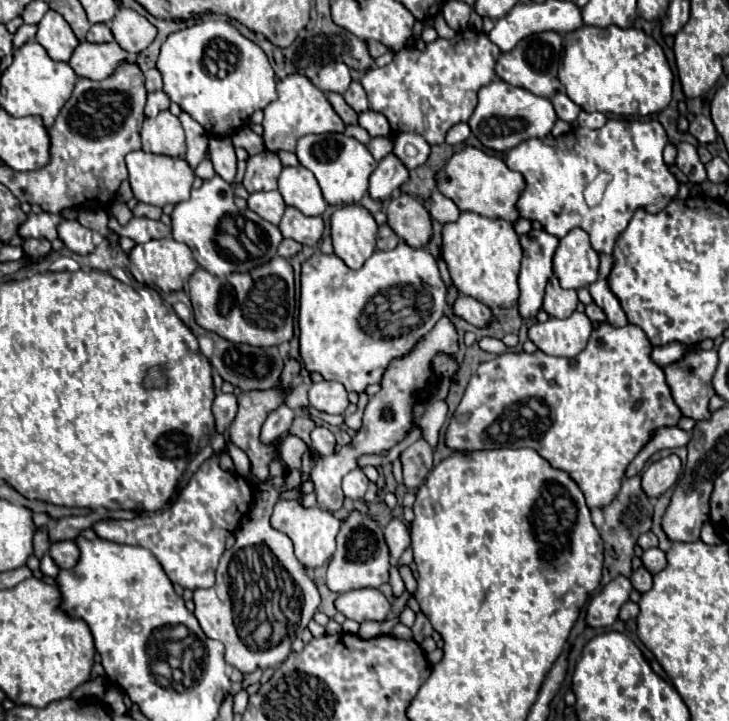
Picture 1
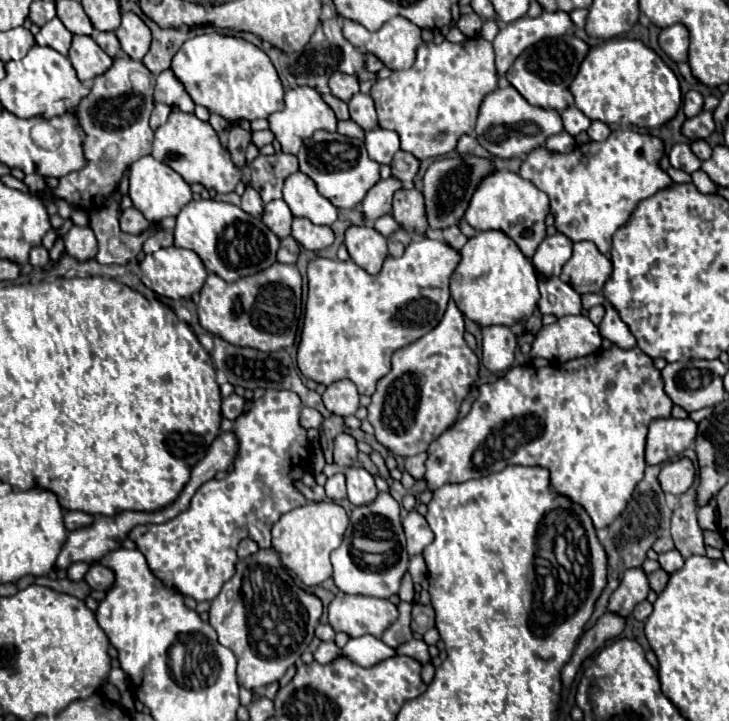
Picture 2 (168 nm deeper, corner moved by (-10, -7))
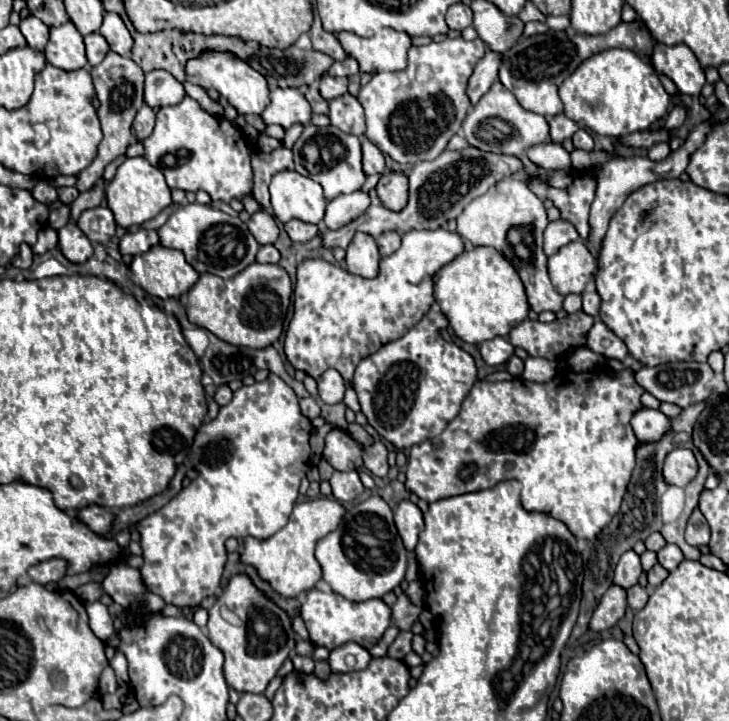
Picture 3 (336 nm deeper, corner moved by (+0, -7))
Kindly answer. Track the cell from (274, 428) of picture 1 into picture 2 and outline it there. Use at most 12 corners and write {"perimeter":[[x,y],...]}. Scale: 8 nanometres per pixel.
{"perimeter":[[302,408],[304,428],[318,428],[322,414],[314,408]]}

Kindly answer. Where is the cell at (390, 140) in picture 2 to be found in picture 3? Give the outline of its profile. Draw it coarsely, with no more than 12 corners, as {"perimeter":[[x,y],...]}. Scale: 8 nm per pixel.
{"perimeter":[[362,136],[366,174],[386,170],[382,150]]}

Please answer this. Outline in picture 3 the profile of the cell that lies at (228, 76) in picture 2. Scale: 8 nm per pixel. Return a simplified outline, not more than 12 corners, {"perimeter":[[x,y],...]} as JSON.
{"perimeter":[[202,50],[186,78],[242,116],[270,104],[266,78],[228,50]]}

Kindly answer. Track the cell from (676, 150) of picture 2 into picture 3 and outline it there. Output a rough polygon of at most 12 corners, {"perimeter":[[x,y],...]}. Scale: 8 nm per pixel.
{"perimeter":[[654,144],[650,148],[648,158],[660,162],[668,158],[670,146]]}

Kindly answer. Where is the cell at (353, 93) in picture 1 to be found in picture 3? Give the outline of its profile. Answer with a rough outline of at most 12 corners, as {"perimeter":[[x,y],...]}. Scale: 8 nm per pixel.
{"perimeter":[[352,94],[330,100],[332,126],[366,132],[362,104]]}

